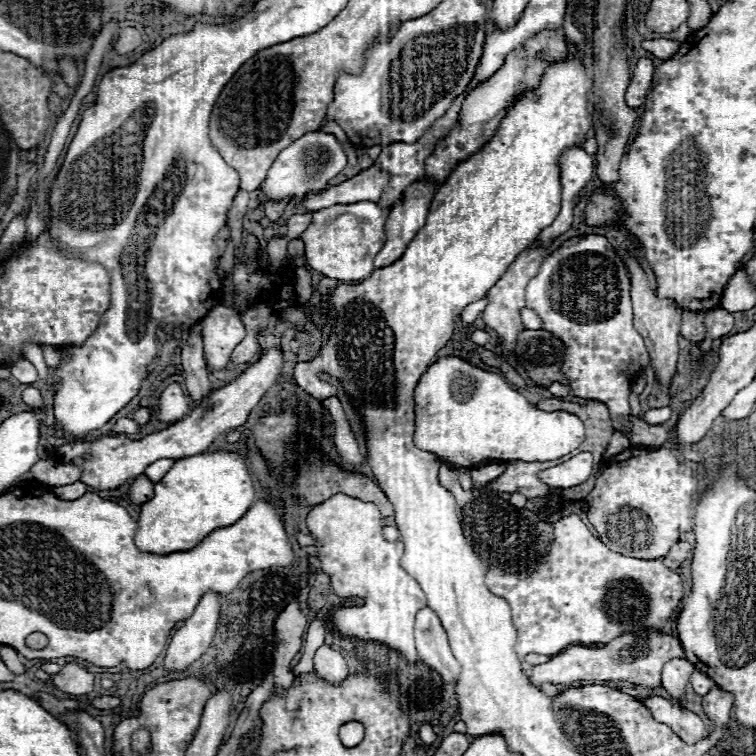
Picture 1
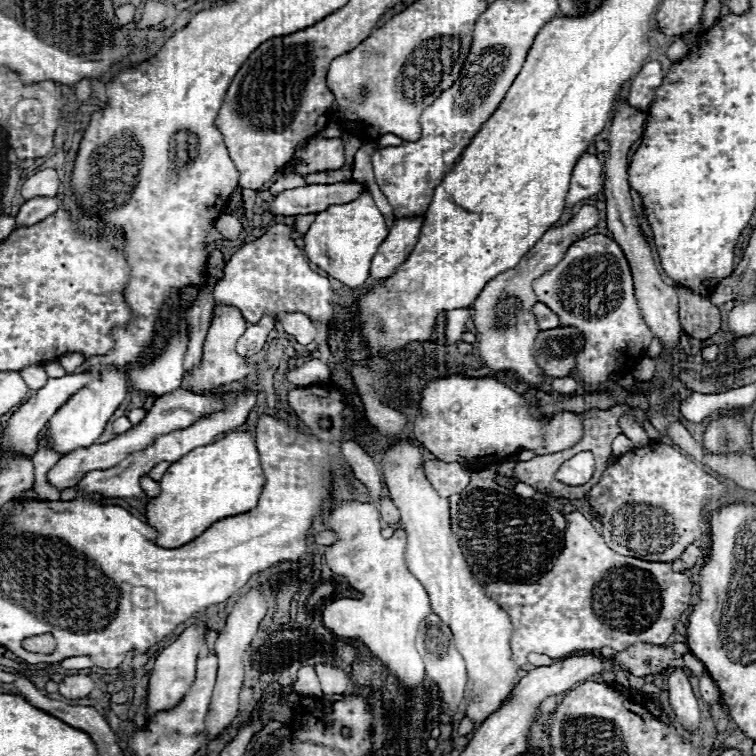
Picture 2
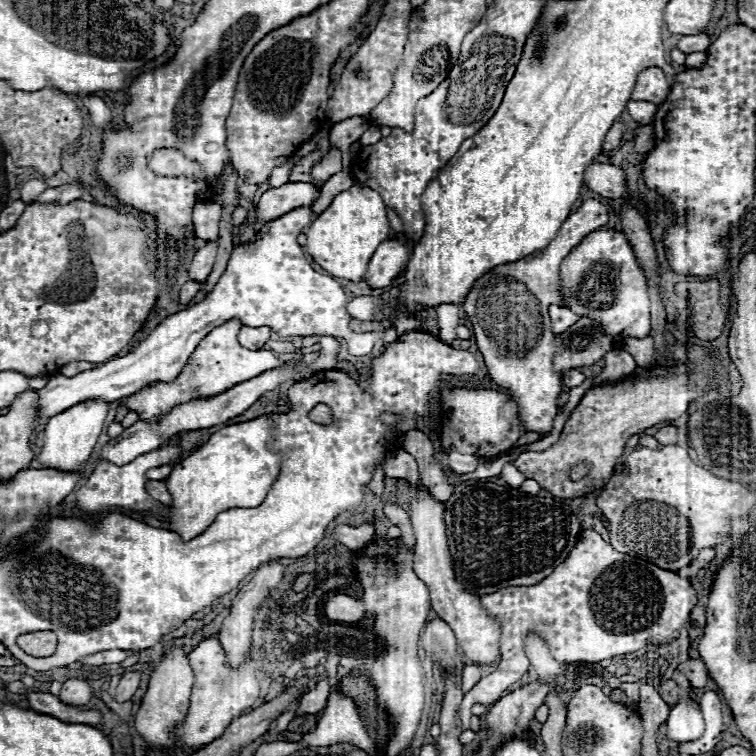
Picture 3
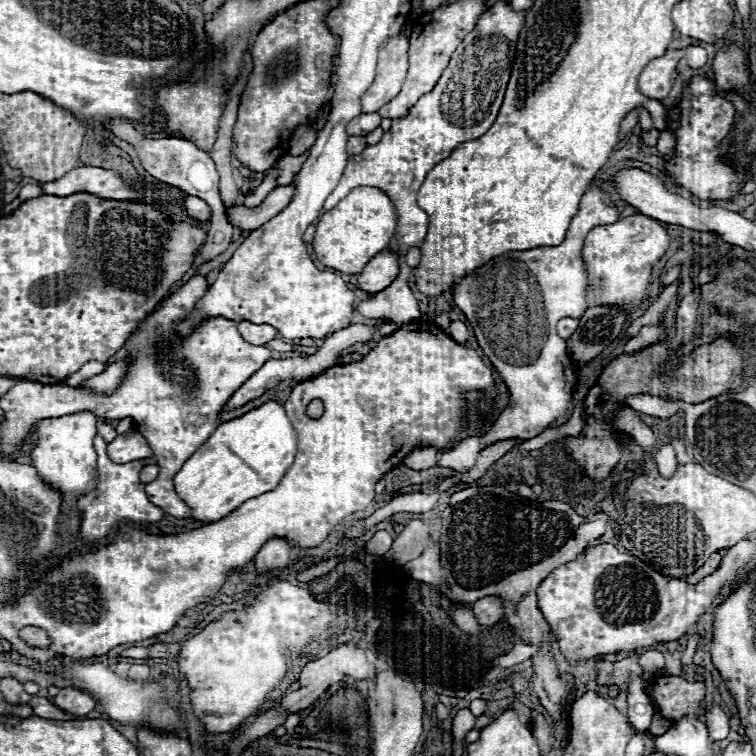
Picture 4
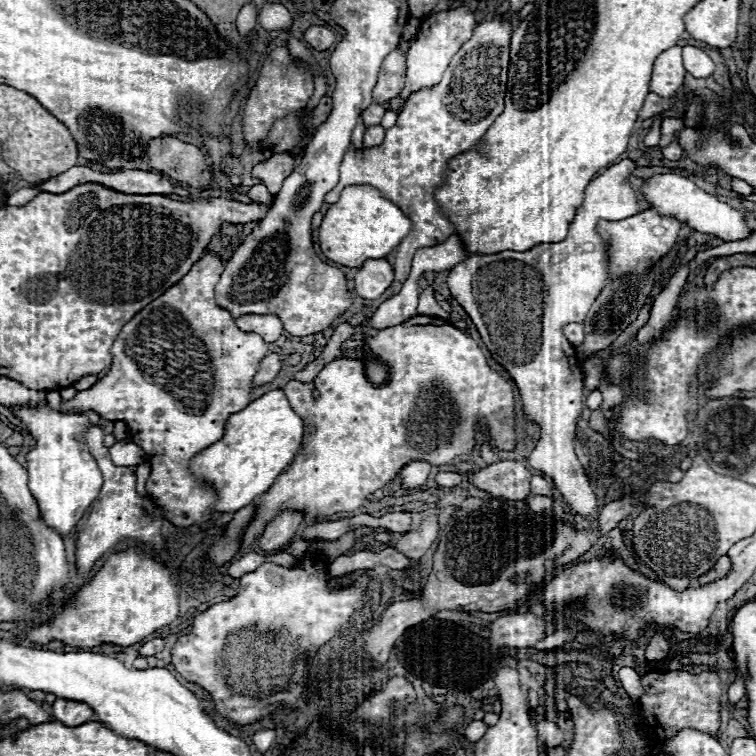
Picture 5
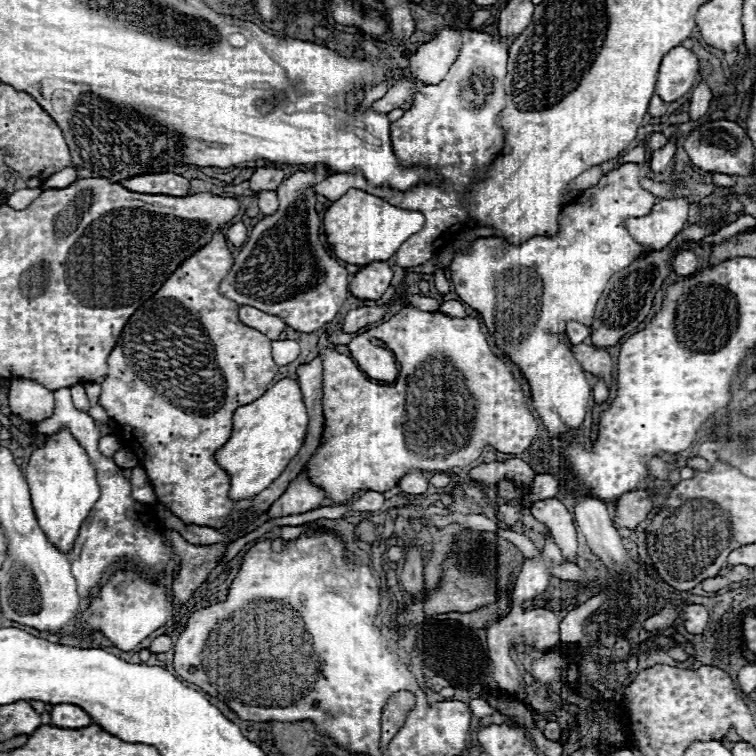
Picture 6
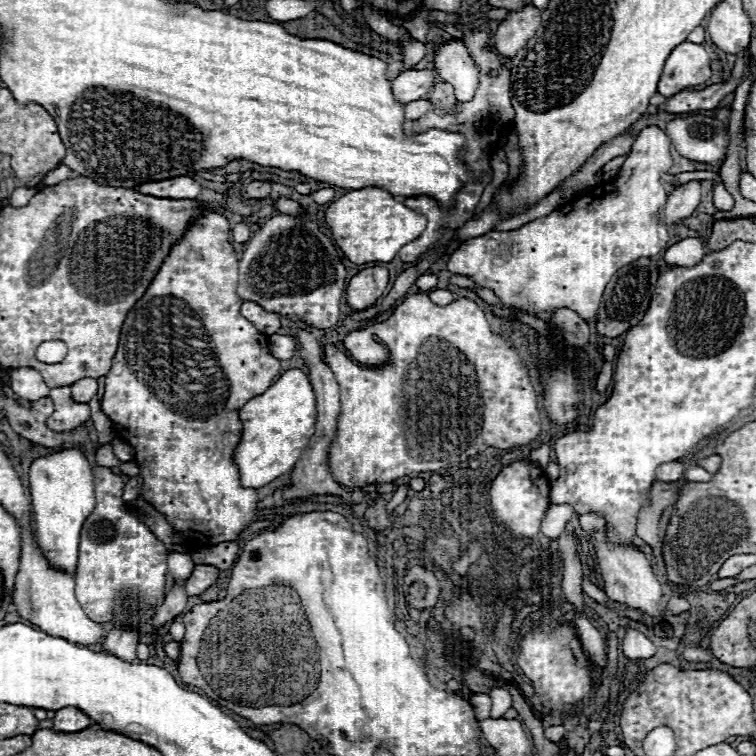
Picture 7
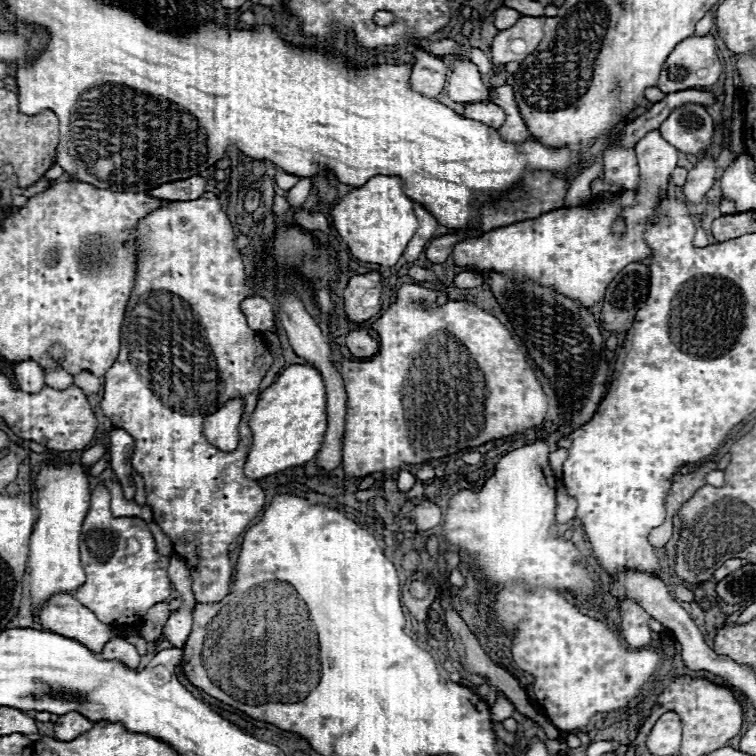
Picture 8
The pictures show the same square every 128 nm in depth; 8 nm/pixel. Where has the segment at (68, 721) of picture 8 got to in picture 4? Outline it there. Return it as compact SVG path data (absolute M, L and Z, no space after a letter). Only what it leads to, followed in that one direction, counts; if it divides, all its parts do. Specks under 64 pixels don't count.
M62 688L60 694L54 698L54 704L66 714L72 714L78 718L86 718L96 706L96 702L88 694L74 688Z

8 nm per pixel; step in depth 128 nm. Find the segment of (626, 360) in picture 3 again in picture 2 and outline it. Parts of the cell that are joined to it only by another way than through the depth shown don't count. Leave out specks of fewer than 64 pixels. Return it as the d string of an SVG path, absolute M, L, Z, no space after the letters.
M566 376L566 378L556 378L552 382L552 388L558 392L558 394L574 394L578 388L580 388L580 382L572 376Z

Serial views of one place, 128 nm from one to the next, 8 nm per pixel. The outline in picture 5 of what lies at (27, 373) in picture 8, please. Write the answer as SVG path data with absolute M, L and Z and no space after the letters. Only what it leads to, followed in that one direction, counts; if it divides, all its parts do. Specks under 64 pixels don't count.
M44 404L14 406L12 414L22 420L28 426L30 434L36 438L36 448L26 456L26 470L28 486L38 502L42 520L48 528L56 530L60 536L66 536L74 530L102 488L102 474L82 436L84 428L90 422L82 414L62 414L50 410L50 406Z

